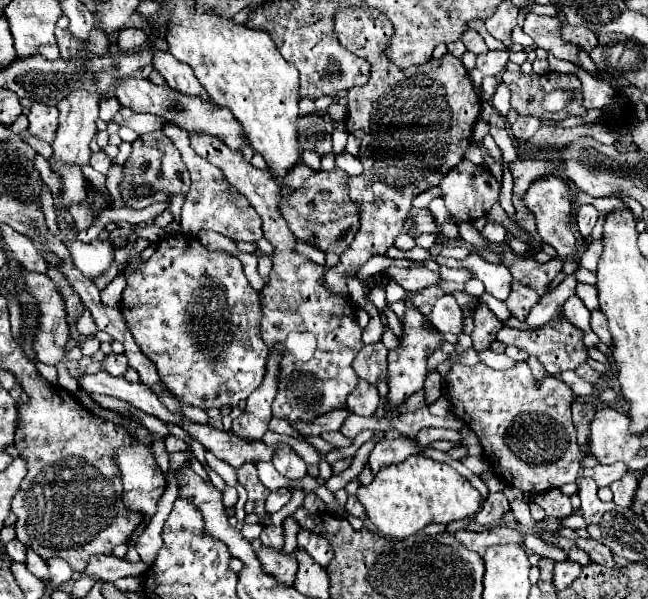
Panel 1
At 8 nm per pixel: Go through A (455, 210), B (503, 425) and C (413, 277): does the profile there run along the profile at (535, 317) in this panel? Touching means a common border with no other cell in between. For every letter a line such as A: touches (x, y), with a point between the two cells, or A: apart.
A: apart
B: apart
C: apart

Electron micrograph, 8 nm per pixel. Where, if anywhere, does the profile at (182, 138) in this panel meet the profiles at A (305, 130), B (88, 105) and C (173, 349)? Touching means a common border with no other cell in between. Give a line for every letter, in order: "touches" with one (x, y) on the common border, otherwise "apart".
A: apart
B: apart
C: touches (189, 234)

